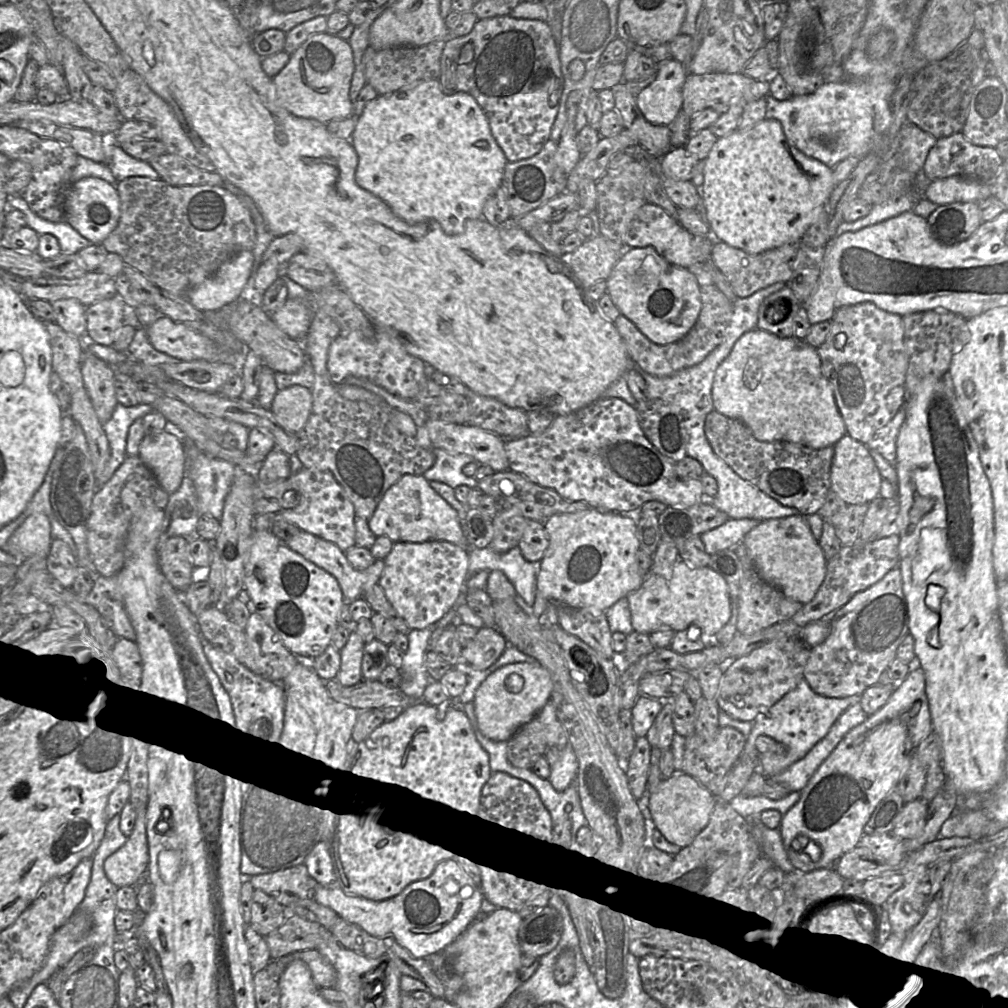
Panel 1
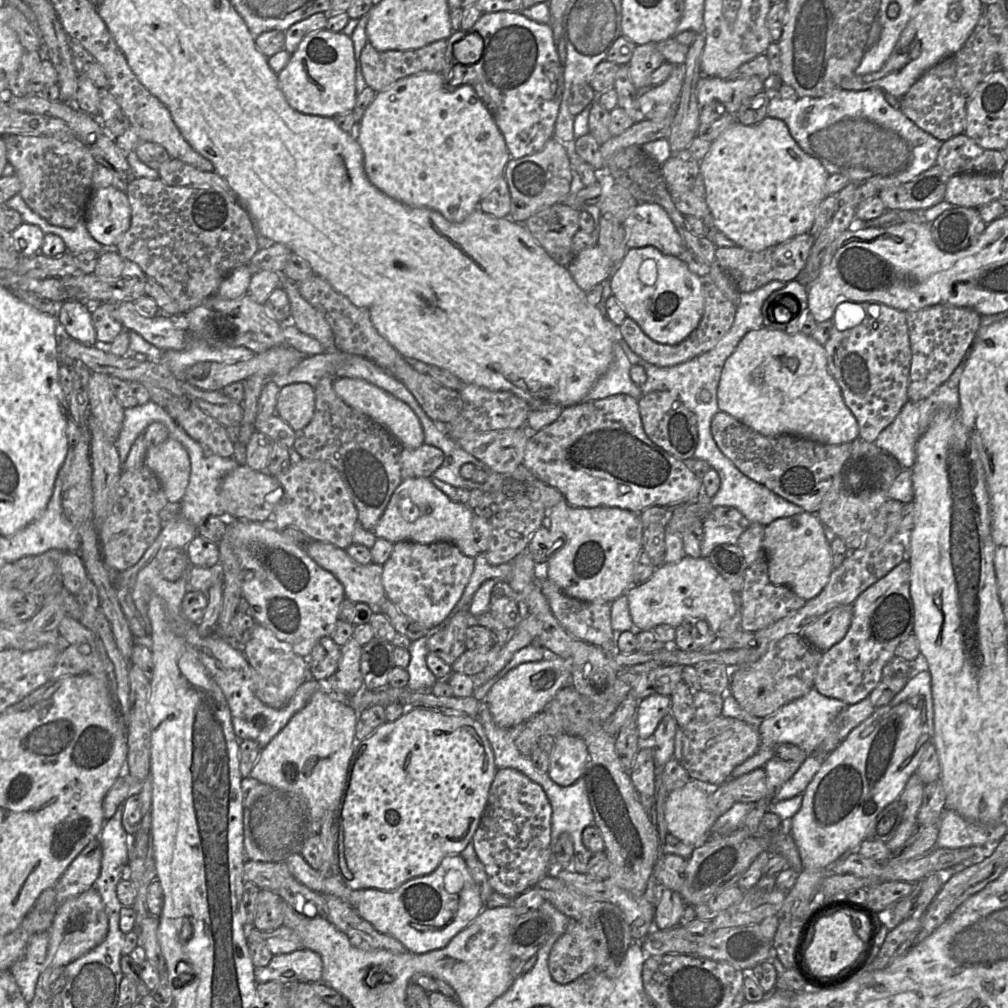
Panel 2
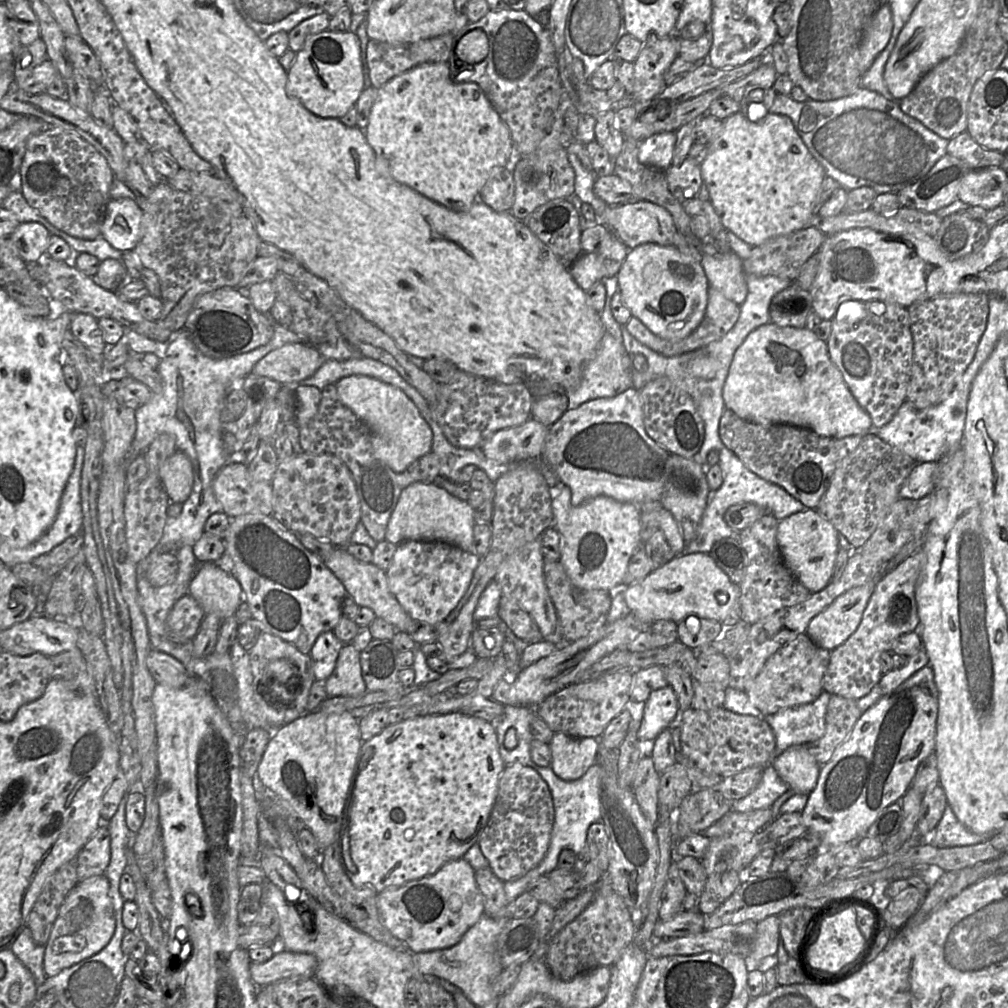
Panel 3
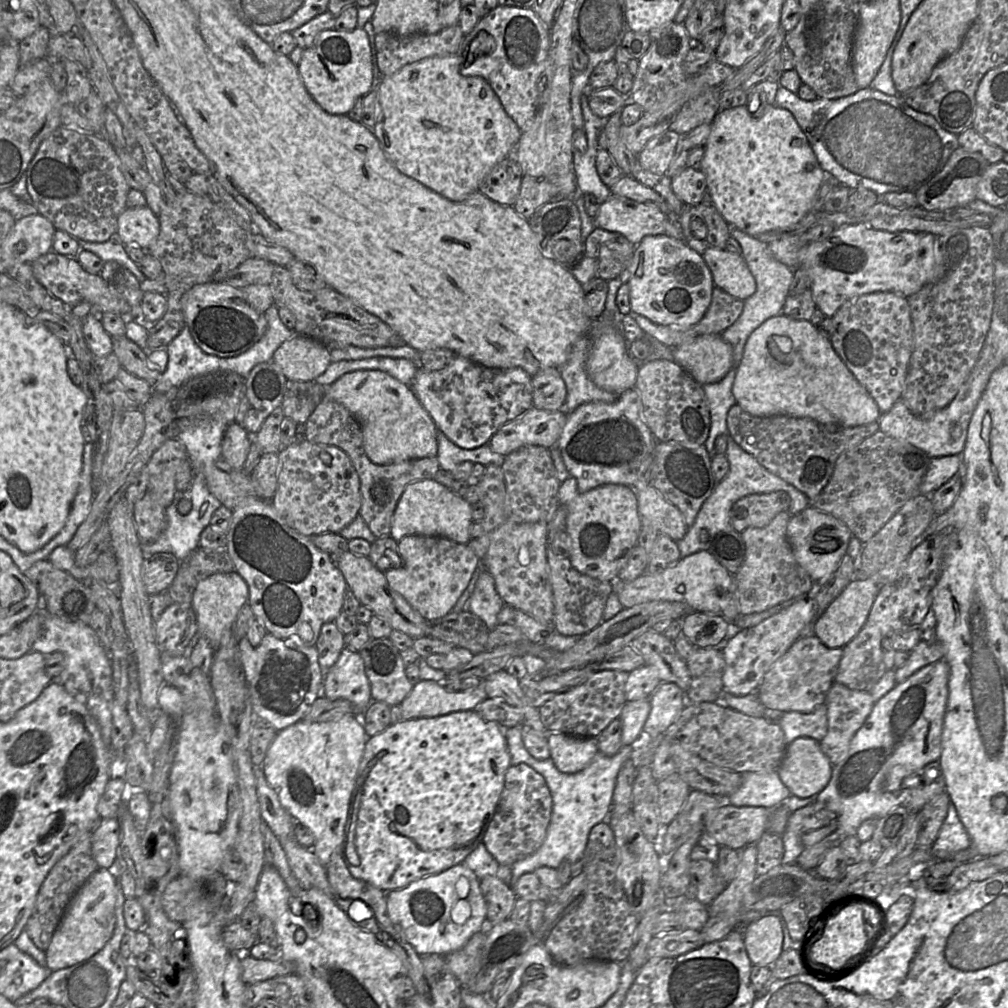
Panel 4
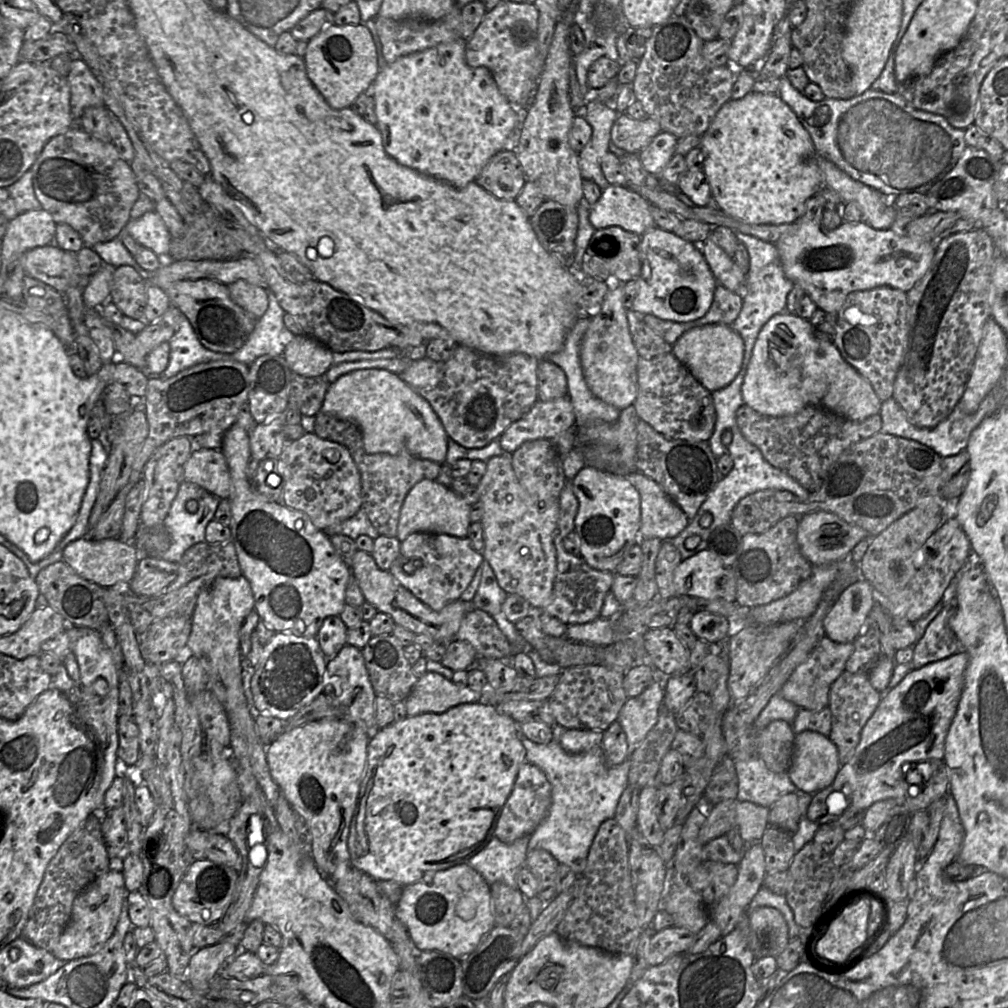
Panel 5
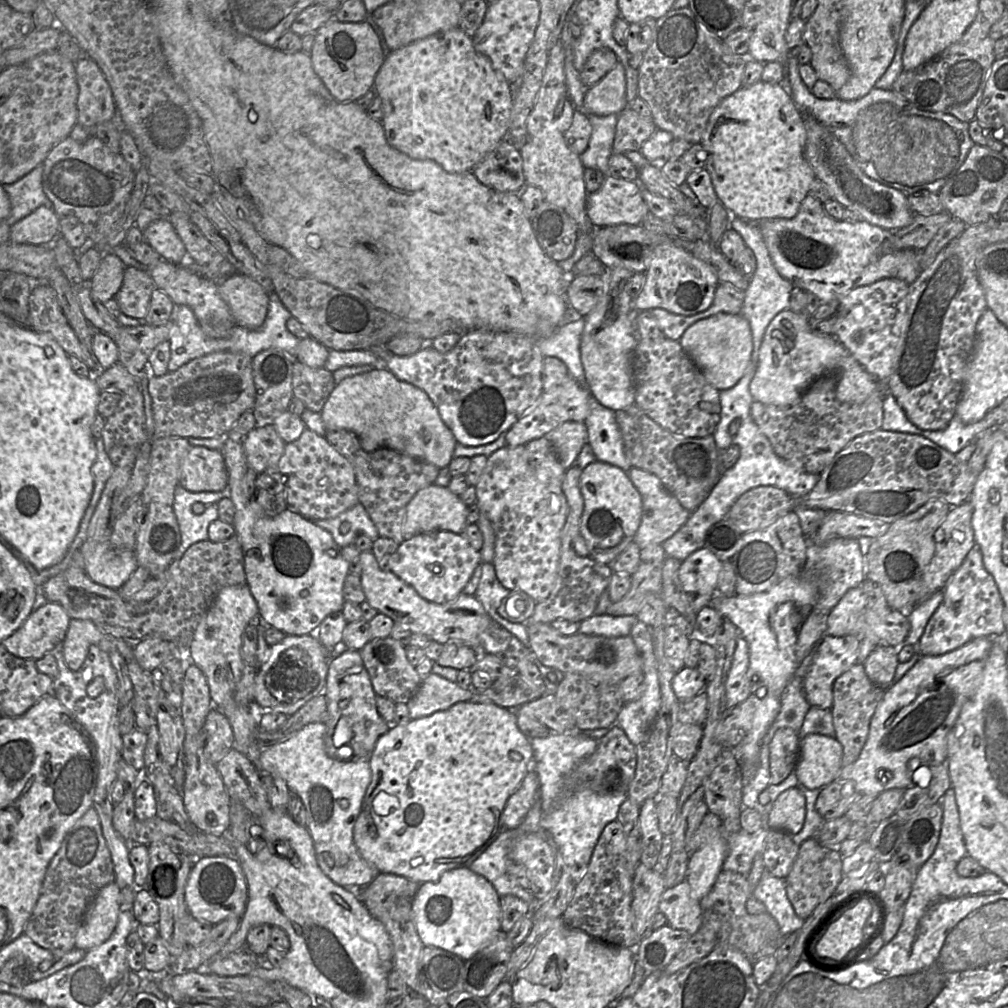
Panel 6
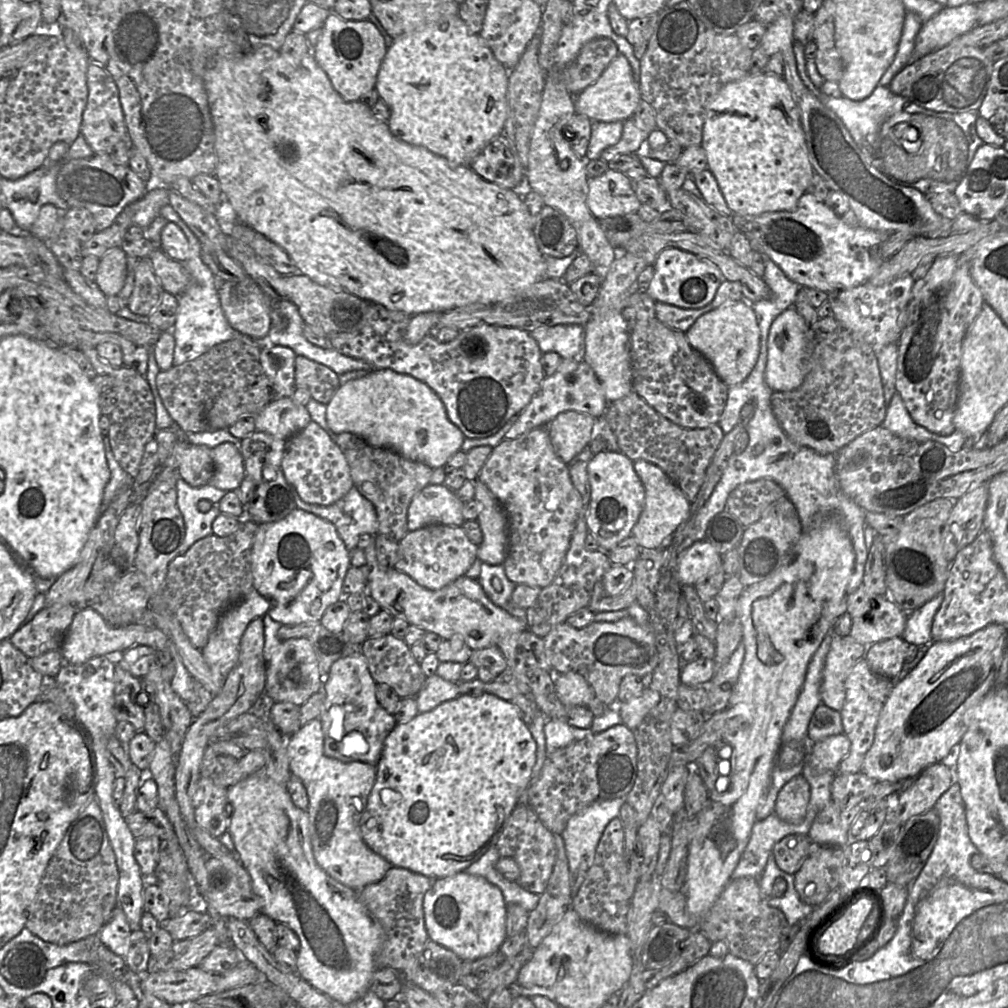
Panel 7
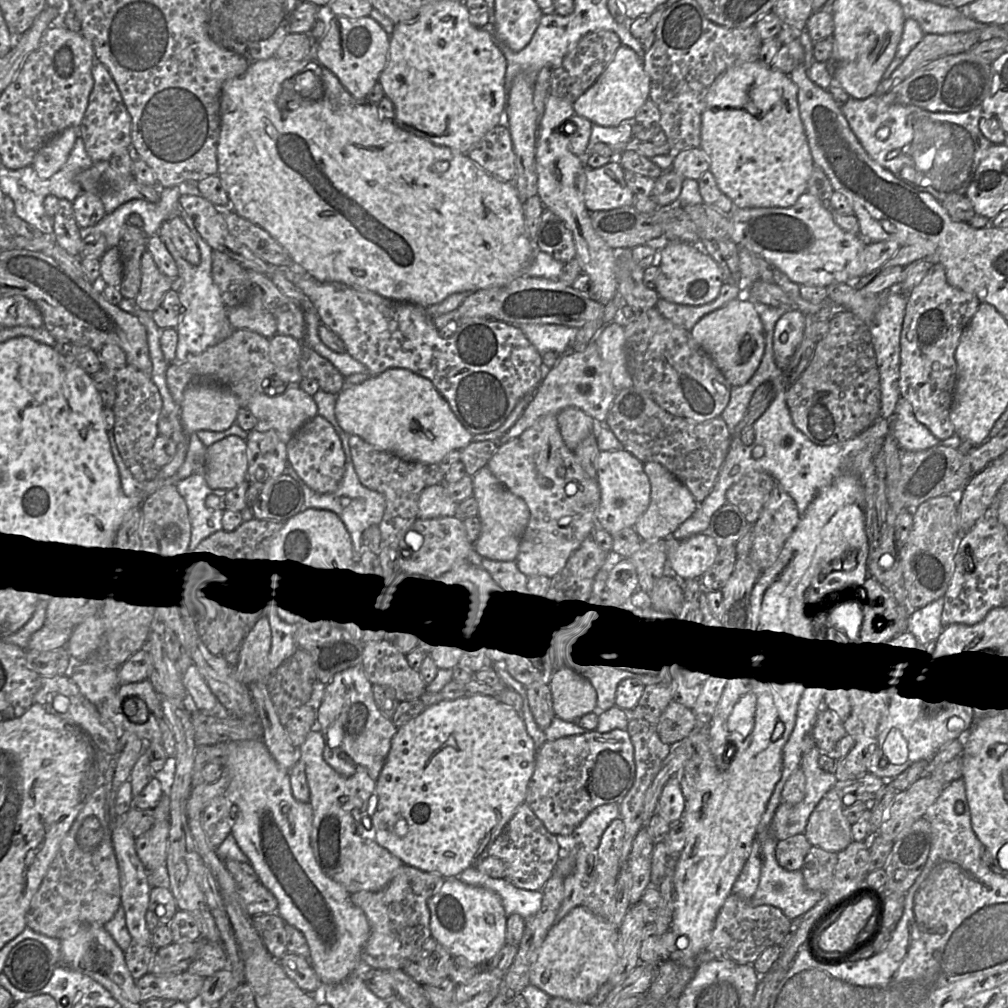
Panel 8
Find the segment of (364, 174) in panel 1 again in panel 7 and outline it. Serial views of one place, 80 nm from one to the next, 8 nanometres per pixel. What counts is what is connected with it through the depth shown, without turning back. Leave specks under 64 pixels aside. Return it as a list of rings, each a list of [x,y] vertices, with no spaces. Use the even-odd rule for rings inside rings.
[[[455,15],[445,17],[429,27],[399,36],[396,38],[380,66],[375,89],[390,108],[390,116],[387,120],[391,133],[401,141],[408,144],[422,146],[430,152],[445,158],[452,166],[470,166],[472,161],[479,155],[483,148],[495,137],[504,132],[507,117],[507,91],[510,71],[500,63],[493,55],[491,49],[486,45],[482,38],[468,30],[465,22]]]

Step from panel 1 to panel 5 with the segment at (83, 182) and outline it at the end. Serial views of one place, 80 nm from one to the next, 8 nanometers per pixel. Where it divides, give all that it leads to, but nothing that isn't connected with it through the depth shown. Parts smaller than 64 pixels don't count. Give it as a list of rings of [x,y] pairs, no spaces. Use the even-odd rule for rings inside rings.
[[[147,212],[138,219],[131,219],[122,234],[128,234],[141,247],[152,250],[167,261],[172,236],[157,212]]]

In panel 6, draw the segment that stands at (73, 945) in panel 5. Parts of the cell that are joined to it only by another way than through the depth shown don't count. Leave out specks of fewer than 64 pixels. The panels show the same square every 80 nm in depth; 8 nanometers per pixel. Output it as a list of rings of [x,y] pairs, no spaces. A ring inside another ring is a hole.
[[[116,882],[97,893],[85,913],[75,937],[75,948],[89,951],[105,942],[113,933],[120,911],[120,890]]]

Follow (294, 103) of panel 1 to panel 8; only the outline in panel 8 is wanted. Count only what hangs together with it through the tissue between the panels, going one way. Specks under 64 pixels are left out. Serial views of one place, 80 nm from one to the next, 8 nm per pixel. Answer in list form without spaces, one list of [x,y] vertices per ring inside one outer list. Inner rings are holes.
[[[328,15],[328,30],[321,41],[315,43],[315,58],[339,79],[354,98],[365,99],[388,62],[390,36],[369,16],[349,19]]]

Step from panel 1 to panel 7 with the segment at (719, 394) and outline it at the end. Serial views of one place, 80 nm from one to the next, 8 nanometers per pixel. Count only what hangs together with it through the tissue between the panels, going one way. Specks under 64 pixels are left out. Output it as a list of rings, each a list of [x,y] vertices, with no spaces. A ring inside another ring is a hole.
[[[788,308],[772,323],[768,335],[768,360],[765,370],[765,381],[774,392],[791,391],[799,387],[808,371],[811,354],[811,343],[804,319],[795,310]]]

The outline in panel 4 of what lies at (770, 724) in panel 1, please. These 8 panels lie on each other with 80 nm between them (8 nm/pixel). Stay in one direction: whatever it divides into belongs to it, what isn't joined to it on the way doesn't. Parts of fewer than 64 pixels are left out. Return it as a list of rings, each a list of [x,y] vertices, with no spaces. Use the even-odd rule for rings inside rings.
[[[824,703],[811,712],[787,711],[779,719],[786,740],[790,744],[800,736],[809,736],[820,741],[828,731],[828,709]]]

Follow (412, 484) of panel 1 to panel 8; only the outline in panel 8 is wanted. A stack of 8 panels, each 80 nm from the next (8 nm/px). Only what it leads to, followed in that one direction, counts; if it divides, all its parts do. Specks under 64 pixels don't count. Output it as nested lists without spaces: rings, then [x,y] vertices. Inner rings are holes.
[[[443,483],[425,487],[419,498],[418,519],[452,517],[456,515],[457,507]]]

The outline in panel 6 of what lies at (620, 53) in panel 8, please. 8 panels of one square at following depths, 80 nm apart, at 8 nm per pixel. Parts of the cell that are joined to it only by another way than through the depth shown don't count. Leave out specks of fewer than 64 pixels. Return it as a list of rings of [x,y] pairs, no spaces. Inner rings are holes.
[[[617,62],[597,84],[587,89],[581,111],[607,116],[619,114],[627,107],[625,69],[621,62]]]

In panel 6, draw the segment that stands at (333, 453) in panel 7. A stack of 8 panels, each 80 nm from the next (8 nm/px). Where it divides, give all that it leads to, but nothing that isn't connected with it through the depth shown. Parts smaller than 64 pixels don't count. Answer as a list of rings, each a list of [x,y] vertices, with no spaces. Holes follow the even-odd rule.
[[[306,428],[297,440],[286,444],[277,467],[285,477],[288,508],[313,522],[335,518],[359,502],[351,462],[312,430]]]

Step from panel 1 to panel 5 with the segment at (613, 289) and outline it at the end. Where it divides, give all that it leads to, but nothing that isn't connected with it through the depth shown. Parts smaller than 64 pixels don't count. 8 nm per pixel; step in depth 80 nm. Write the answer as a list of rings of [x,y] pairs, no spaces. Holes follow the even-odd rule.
[[[655,225],[641,235],[638,252],[641,271],[633,311],[674,322],[694,321],[706,314],[717,281],[699,246]]]

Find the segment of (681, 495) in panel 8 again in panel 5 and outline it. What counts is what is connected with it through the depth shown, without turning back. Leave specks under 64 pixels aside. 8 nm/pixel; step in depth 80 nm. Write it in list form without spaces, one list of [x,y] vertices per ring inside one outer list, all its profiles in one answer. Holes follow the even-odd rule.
[[[638,470],[625,477],[640,495],[639,540],[646,538],[669,540],[687,526],[689,519],[685,512],[657,482]]]

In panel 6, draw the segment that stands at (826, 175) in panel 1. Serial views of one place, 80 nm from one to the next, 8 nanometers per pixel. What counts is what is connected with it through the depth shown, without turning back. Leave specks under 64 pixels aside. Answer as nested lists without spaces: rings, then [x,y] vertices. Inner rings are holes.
[[[760,80],[725,97],[711,113],[700,143],[708,153],[705,168],[711,176],[718,200],[732,216],[748,221],[795,217],[816,179],[805,158],[804,114],[783,84]]]

